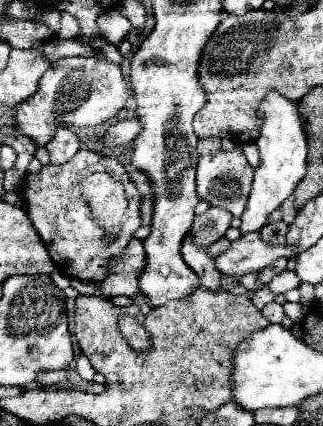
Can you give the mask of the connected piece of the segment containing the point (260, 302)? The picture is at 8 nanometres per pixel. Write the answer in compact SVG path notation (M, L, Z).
M264 285L262 289L258 289L256 291L256 295L254 295L254 299L252 299L252 303L258 307L258 309L262 309L266 303L270 303L270 301L274 301L274 293L268 289L268 285Z

